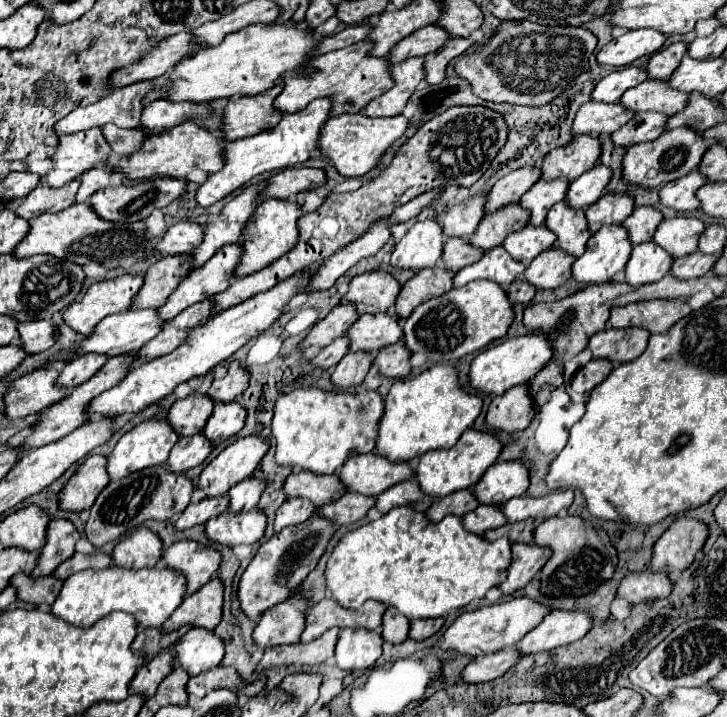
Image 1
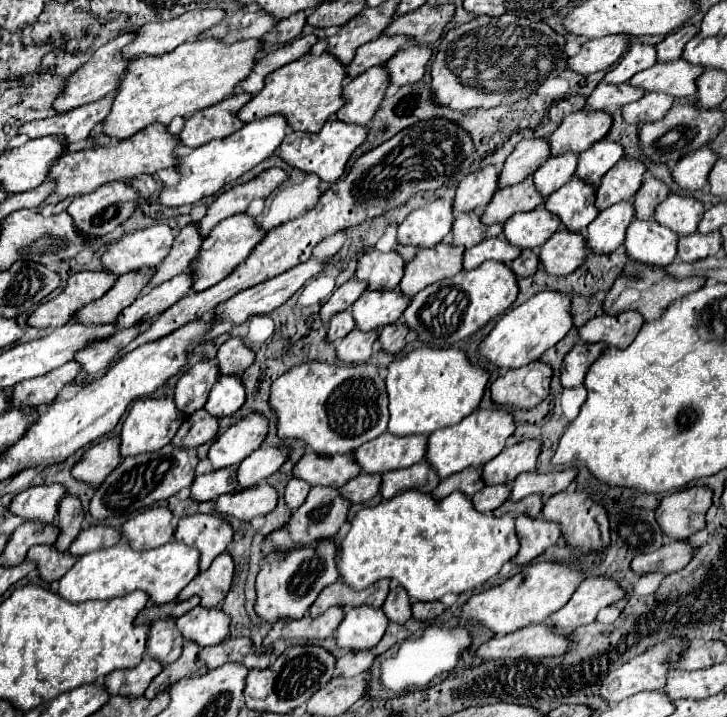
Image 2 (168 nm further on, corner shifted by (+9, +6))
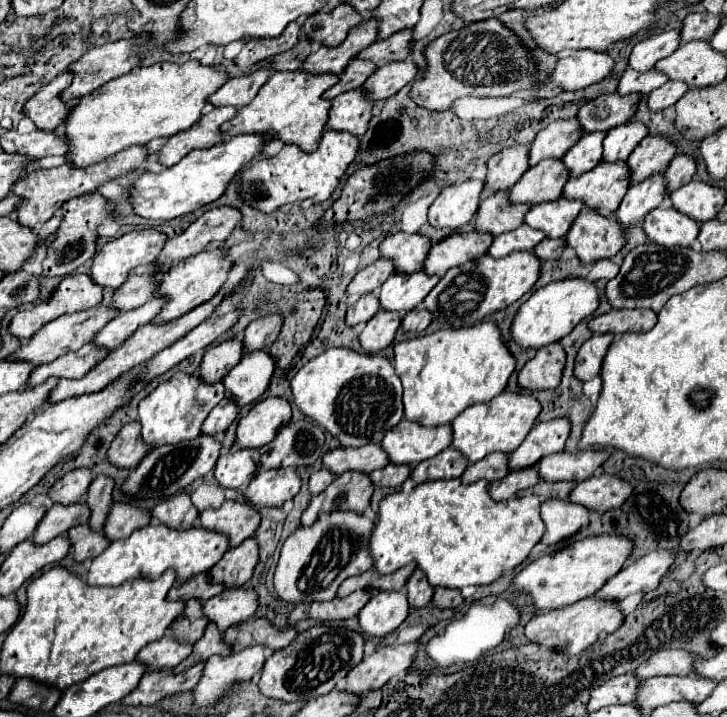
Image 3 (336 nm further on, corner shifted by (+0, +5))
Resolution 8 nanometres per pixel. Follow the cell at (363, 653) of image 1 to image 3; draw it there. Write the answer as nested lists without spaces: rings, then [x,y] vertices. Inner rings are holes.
[[[380,591],[370,597],[370,601],[358,613],[360,629],[372,639],[382,639],[408,615],[408,601],[404,591]]]

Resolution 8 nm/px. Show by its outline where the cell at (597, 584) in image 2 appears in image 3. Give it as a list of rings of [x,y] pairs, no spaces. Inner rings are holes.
[[[652,551],[636,561],[630,561],[614,577],[610,577],[594,597],[598,601],[622,601],[632,593],[648,593],[658,587],[672,561],[674,553],[670,551]]]

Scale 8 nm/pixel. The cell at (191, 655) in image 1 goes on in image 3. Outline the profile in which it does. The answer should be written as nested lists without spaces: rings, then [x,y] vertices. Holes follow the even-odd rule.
[[[238,587],[238,589],[226,589],[218,597],[208,599],[202,605],[202,611],[206,611],[206,619],[224,633],[228,627],[250,619],[256,607],[258,607],[256,593]]]

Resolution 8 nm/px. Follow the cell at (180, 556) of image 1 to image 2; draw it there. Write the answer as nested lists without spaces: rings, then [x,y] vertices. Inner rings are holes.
[[[193,514],[179,520],[175,540],[187,546],[197,546],[201,550],[201,570],[207,570],[231,544],[233,528],[219,514]]]

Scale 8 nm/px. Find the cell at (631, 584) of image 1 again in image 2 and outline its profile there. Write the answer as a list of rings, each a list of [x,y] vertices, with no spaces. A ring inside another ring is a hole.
[[[689,538],[673,540],[673,542],[667,542],[665,546],[653,550],[653,552],[637,556],[631,562],[631,568],[637,574],[647,574],[647,572],[657,572],[657,570],[665,570],[671,574],[671,572],[677,572],[683,566],[687,566],[687,562],[693,558],[695,550],[697,548],[691,546]]]

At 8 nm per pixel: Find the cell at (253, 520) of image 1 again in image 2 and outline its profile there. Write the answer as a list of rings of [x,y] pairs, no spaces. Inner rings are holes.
[[[259,484],[257,488],[245,488],[217,498],[219,514],[233,514],[243,522],[251,522],[259,514],[269,514],[277,506],[277,490],[271,484]]]

